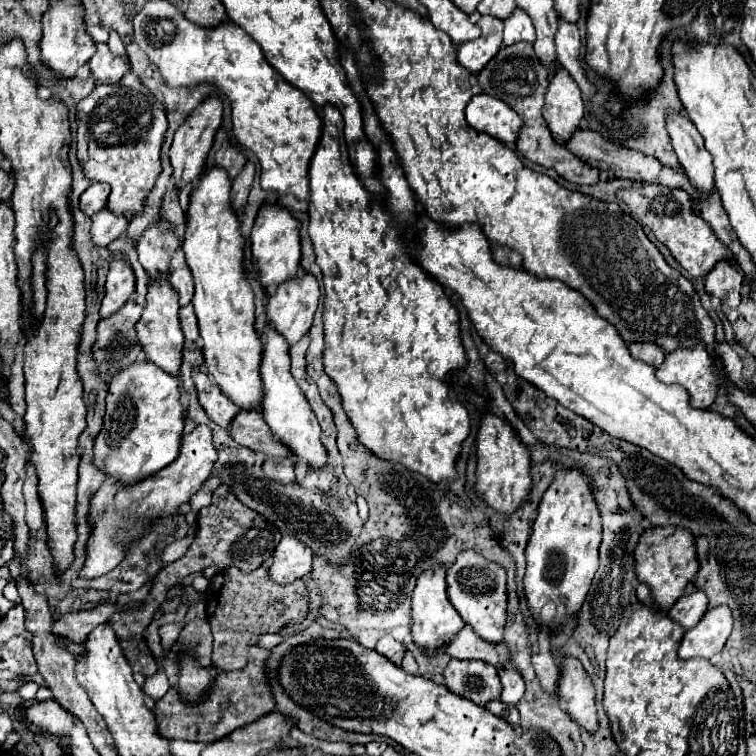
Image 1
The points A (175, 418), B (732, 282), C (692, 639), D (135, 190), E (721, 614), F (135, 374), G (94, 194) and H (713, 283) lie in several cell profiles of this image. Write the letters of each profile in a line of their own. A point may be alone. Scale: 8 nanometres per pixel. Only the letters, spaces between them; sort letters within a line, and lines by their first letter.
A F
B H
C E
D
G

